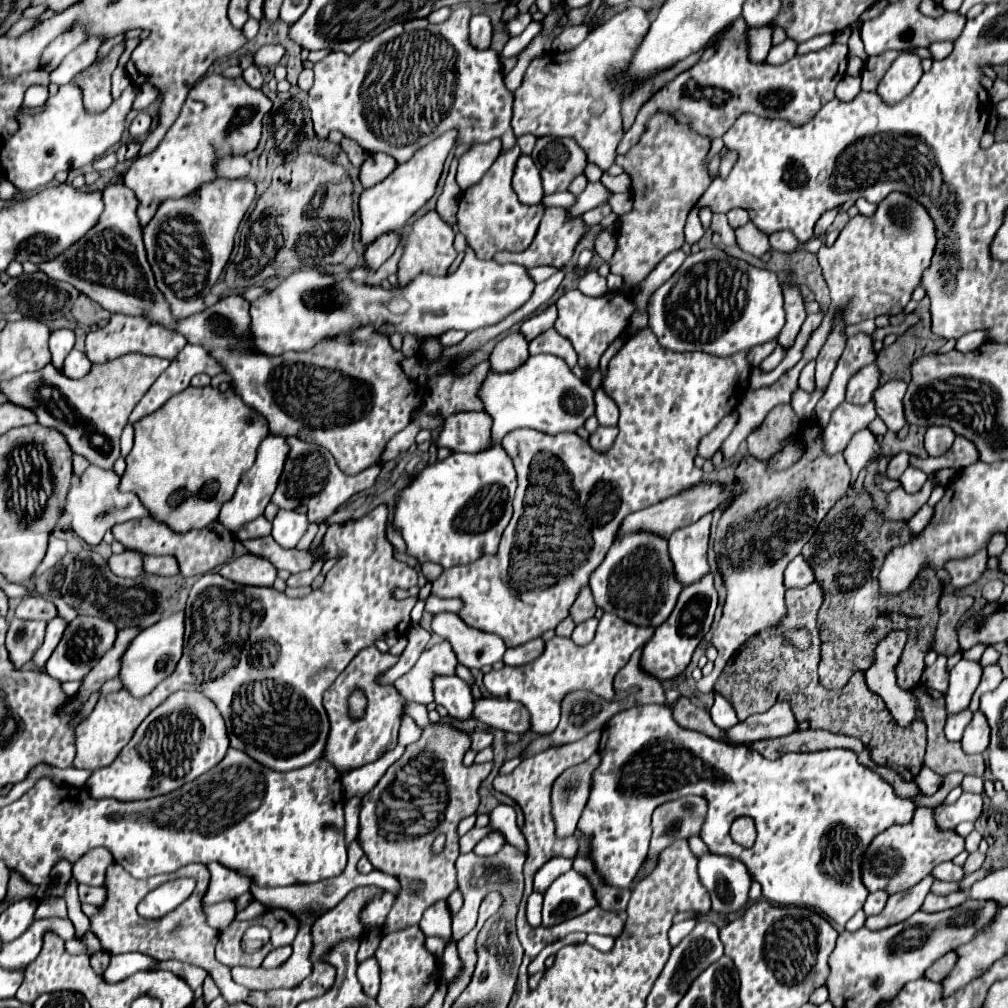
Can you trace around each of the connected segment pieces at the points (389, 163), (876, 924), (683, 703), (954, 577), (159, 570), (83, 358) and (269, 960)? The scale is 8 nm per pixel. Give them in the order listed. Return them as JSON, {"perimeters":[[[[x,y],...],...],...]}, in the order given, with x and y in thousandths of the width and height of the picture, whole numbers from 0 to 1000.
{"perimeters":[[[[367,153],[357,167],[357,181],[361,187],[369,187],[379,181],[393,167],[393,159],[385,153]]],[[[919,869],[915,875],[911,875],[901,885],[885,887],[873,907],[859,911],[859,921],[861,923],[875,923],[885,917],[901,913],[901,909],[905,909],[909,903],[913,903],[919,887],[923,885],[925,875],[927,875],[927,869]]],[[[675,690],[669,698],[665,698],[667,706],[669,706],[669,714],[673,718],[677,718],[679,722],[688,722],[696,728],[702,728],[702,730],[708,730],[708,734],[716,734],[716,724],[712,720],[708,720],[702,704],[696,704],[696,702],[690,702],[683,692]]],[[[972,546],[964,554],[946,556],[942,560],[938,560],[940,569],[942,569],[942,577],[937,579],[937,589],[948,589],[952,583],[962,581],[964,577],[972,575],[976,565],[978,565],[978,562],[980,562],[978,546]]],[[[147,552],[147,554],[143,554],[143,562],[145,562],[147,569],[157,569],[157,571],[179,569],[179,562],[173,552]]],[[[71,347],[63,357],[63,371],[69,375],[81,375],[87,371],[89,363],[91,363],[91,359],[87,357],[87,353],[83,349]]],[[[278,938],[278,940],[272,940],[260,954],[260,960],[274,960],[278,958],[280,954],[284,954],[290,946],[290,938]]]]}

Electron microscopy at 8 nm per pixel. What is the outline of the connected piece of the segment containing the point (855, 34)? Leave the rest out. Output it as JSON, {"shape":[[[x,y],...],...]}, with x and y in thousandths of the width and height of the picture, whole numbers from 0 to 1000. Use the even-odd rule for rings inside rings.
{"shape":[[[851,28],[845,30],[843,40],[841,40],[841,48],[843,48],[843,54],[845,54],[845,56],[853,56],[855,60],[861,58],[859,52],[857,52],[857,46],[855,46],[855,40],[853,40],[853,32],[851,32]]]}

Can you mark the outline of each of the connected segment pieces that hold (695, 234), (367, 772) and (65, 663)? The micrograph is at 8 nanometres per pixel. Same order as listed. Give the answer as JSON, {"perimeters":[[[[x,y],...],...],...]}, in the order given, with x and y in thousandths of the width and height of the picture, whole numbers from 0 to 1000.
{"perimeters":[[[[688,204],[687,210],[683,212],[683,220],[681,220],[679,230],[681,230],[681,240],[685,240],[685,242],[688,242],[688,240],[692,240],[696,236],[698,226],[696,226],[696,220],[692,216],[692,204]]],[[[393,740],[389,746],[383,746],[381,750],[377,750],[373,756],[363,758],[361,762],[353,762],[349,766],[339,768],[339,786],[343,792],[359,792],[365,784],[369,784],[373,780],[373,776],[379,772],[379,768],[385,764],[387,758],[391,758],[397,750],[399,750],[401,742]]],[[[83,609],[75,611],[71,617],[67,617],[67,623],[65,623],[60,639],[48,653],[46,667],[52,673],[56,673],[58,677],[81,675],[87,669],[87,665],[91,663],[91,659],[95,659],[95,655],[99,655],[103,651],[103,647],[107,647],[107,643],[111,643],[111,637],[115,637],[115,631],[117,631],[117,623],[113,621],[111,615],[99,613],[99,611],[83,611]]]]}

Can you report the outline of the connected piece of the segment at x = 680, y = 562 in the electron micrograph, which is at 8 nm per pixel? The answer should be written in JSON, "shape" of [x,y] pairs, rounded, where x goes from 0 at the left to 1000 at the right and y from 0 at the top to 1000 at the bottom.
{"shape":[[[696,512],[692,518],[671,526],[663,534],[663,548],[669,560],[671,575],[683,581],[702,569],[702,534],[706,512]]]}

